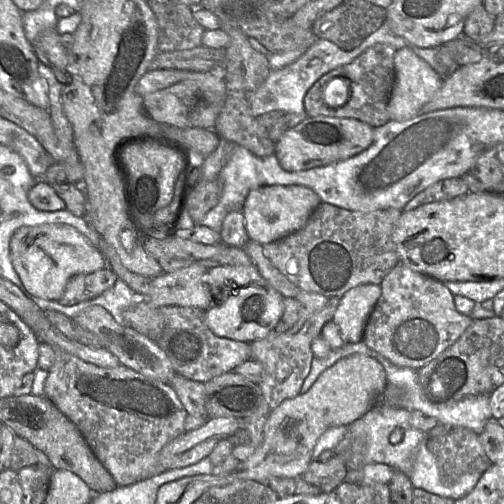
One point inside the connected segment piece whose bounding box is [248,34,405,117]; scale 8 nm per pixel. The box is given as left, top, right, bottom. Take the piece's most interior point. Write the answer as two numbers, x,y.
284,89

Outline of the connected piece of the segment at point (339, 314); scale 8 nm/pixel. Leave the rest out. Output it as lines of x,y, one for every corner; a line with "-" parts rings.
364,284
350,289
340,298
333,321
345,343
363,340
367,320
380,296
380,285

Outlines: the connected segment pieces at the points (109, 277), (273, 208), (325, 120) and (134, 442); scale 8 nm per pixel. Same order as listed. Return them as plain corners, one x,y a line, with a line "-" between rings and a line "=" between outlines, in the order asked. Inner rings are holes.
108,267
88,274
77,274
70,278
58,302
64,306
73,306
91,300
111,288
116,280
117,275
=
266,185
251,190
242,208
250,240
269,244
300,230
320,203
320,197
302,185
=
307,116
280,137
275,143
274,155
284,170
295,172
351,158
367,149
372,141
373,128
359,120
333,116
=
61,353
61,362
55,358
48,371
44,384
45,397
77,426
93,454
118,486
133,485
166,470
159,464
160,451
168,442
185,432
188,415
169,383
147,377
127,366
99,367
70,353

